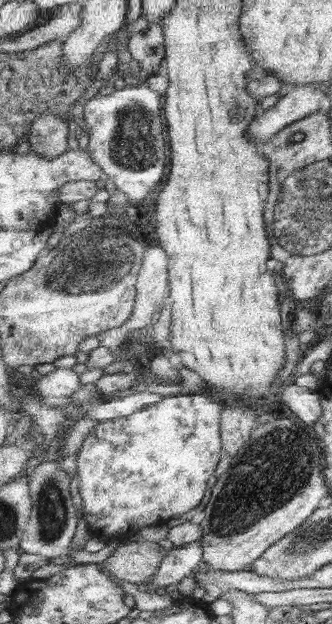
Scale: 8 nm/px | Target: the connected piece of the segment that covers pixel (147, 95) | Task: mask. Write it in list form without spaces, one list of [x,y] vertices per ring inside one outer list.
[[[149,78],[135,85],[116,84],[112,93],[93,96],[86,101],[84,118],[89,128],[87,150],[103,168],[104,175],[127,195],[137,207],[149,197],[163,181],[167,171],[167,139],[163,135],[165,115],[161,93],[151,89]]]

